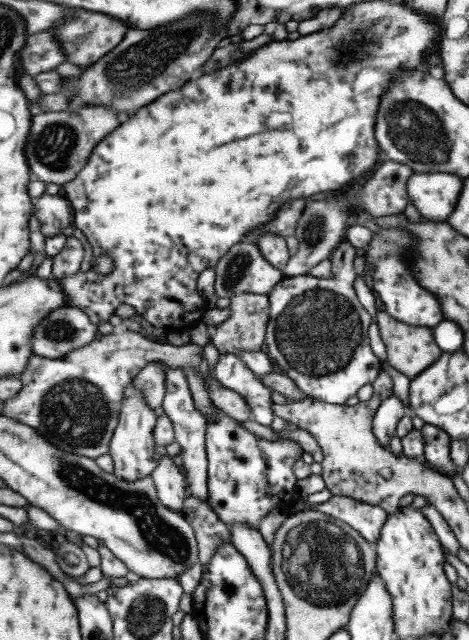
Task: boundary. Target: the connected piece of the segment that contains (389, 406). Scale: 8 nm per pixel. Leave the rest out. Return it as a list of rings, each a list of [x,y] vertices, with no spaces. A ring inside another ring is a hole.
[[[394,393],[382,401],[382,405],[376,409],[376,415],[372,419],[372,435],[376,437],[378,445],[388,447],[390,437],[396,433],[398,421],[404,417],[404,407],[402,403],[394,397]]]

